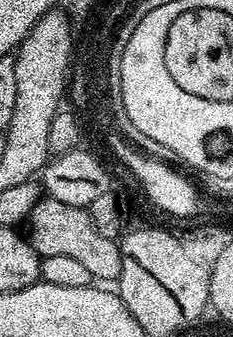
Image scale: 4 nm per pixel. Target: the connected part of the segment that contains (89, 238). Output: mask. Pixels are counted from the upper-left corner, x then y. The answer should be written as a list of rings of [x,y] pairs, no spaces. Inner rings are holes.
[[[43,196],[31,212],[30,224],[29,241],[31,247],[38,252],[40,259],[45,256],[69,256],[79,261],[90,272],[92,279],[100,283],[111,284],[118,279],[121,272],[119,242],[100,232],[84,207],[61,204],[61,200]]]

